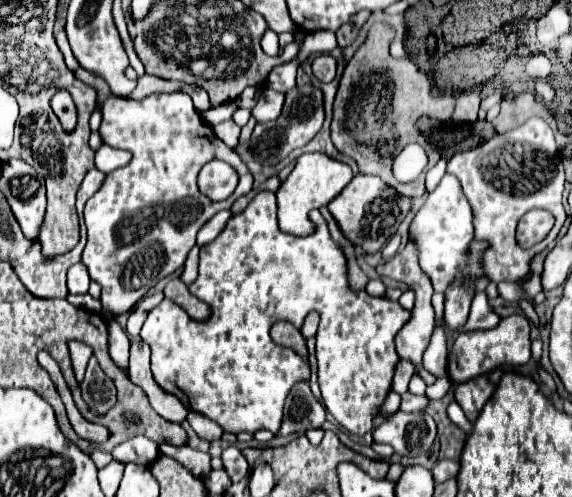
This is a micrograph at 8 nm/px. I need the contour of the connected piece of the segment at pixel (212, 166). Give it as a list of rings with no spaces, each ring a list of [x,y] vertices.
[[[213,160],[201,168],[197,184],[207,198],[225,200],[237,186],[237,172],[229,164]]]

